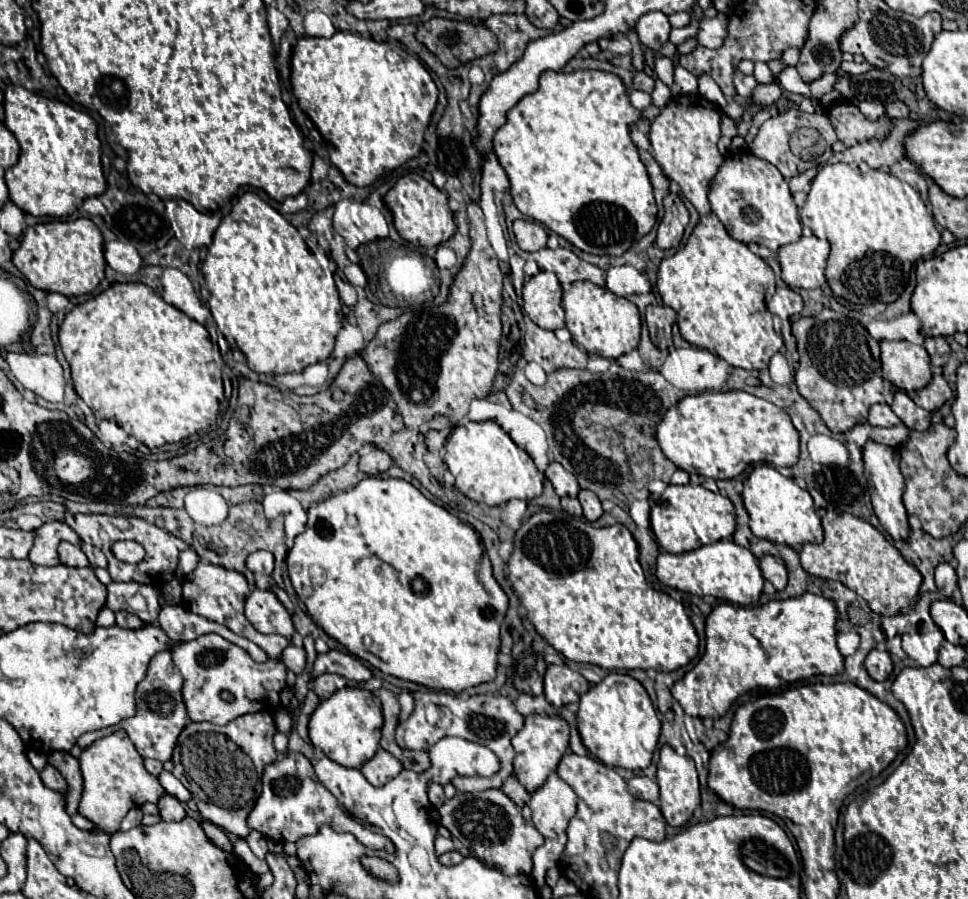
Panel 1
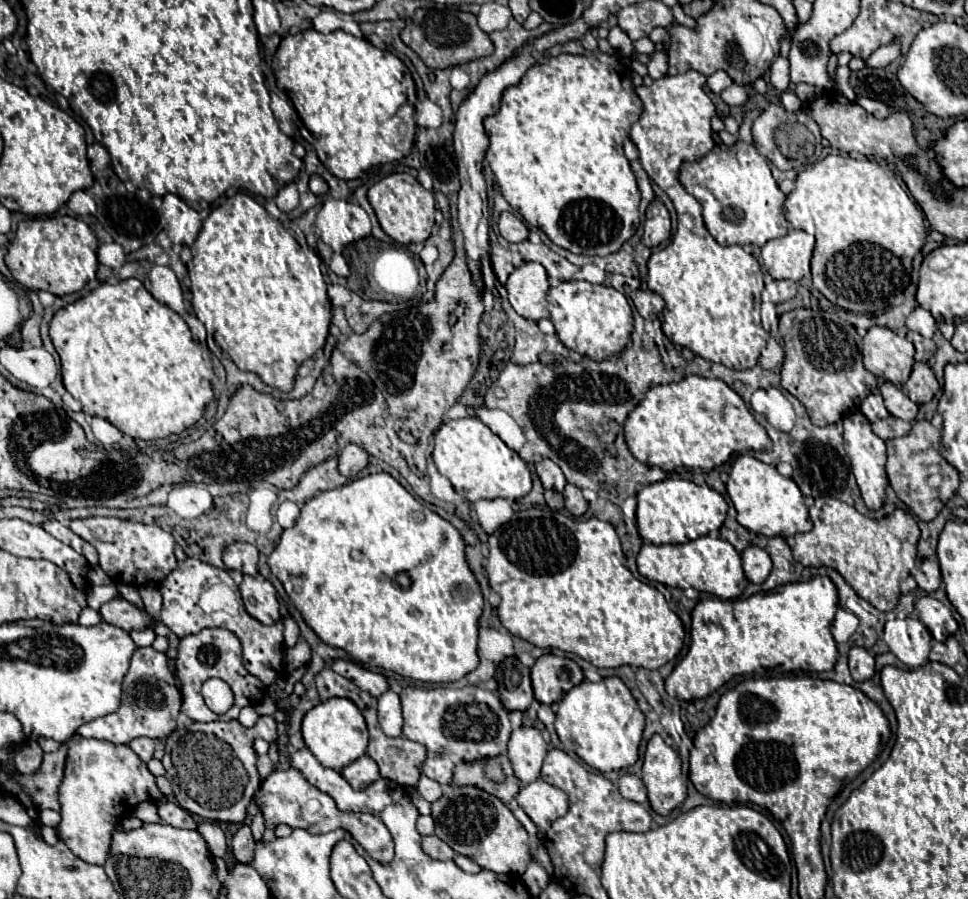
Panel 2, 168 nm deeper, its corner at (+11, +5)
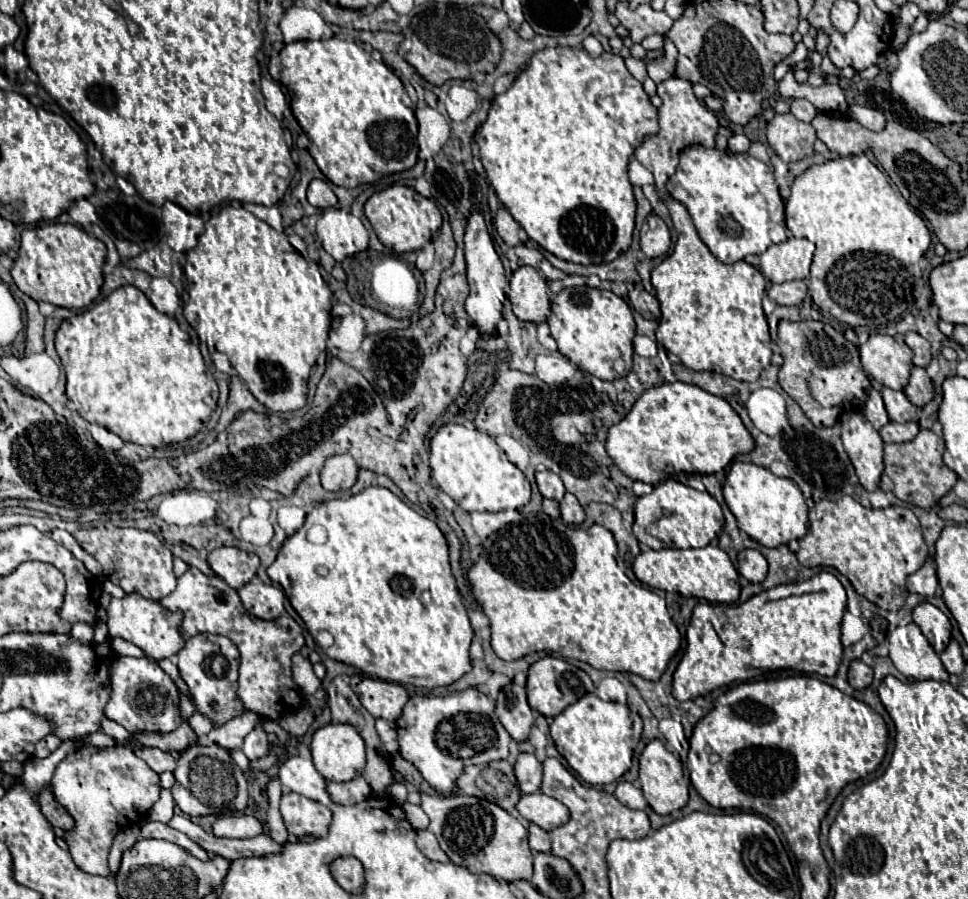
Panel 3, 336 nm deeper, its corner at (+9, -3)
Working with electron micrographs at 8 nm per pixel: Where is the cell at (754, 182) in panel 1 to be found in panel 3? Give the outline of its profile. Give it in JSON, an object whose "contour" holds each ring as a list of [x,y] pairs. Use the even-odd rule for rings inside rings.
{"contour":[[[688,147],[680,153],[680,165],[676,173],[666,183],[674,199],[682,201],[692,215],[696,231],[706,247],[724,263],[734,263],[746,255],[762,255],[770,245],[782,243],[786,239],[786,221],[784,221],[784,201],[778,193],[772,169],[762,161],[750,157],[748,153],[730,153],[720,149]]]}

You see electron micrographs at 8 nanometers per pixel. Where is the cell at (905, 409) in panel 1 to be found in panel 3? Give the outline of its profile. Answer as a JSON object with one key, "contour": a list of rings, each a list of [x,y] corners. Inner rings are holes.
{"contour":[[[890,387],[882,389],[882,399],[888,409],[888,417],[896,423],[906,423],[918,419],[918,407],[914,407],[902,391],[894,391]]]}

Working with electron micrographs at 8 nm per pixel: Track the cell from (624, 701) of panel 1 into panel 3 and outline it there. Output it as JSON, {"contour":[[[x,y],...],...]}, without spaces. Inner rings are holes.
{"contour":[[[586,693],[580,697],[580,701],[568,705],[568,709],[556,715],[550,725],[550,735],[556,743],[556,749],[590,785],[614,783],[632,767],[634,749],[642,732],[642,719],[634,717],[626,703],[602,701],[594,693]]]}

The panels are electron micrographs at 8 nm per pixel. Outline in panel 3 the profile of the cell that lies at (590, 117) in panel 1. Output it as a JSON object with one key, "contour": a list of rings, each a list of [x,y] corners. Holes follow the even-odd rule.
{"contour":[[[548,47],[538,51],[528,67],[522,71],[522,75],[514,81],[514,85],[494,97],[494,103],[490,107],[490,113],[486,117],[486,123],[474,133],[474,141],[480,149],[482,165],[488,173],[488,179],[498,195],[498,199],[504,203],[504,207],[510,211],[510,215],[520,223],[520,227],[528,233],[530,239],[534,239],[540,247],[554,253],[556,257],[580,265],[592,265],[592,263],[610,263],[620,253],[624,253],[632,243],[632,231],[634,231],[634,215],[636,215],[636,199],[632,193],[632,185],[628,181],[628,161],[634,155],[634,149],[642,143],[644,135],[658,131],[658,115],[656,107],[652,107],[650,97],[644,93],[642,83],[636,81],[630,71],[624,65],[624,59],[614,53],[602,53],[600,57],[592,59],[584,49],[570,49],[570,47]]]}

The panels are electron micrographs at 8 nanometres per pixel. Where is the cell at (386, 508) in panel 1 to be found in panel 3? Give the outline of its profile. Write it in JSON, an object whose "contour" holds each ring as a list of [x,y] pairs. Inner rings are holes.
{"contour":[[[366,487],[358,495],[310,509],[304,527],[284,541],[276,561],[268,567],[268,577],[282,585],[308,631],[326,629],[332,633],[334,645],[326,649],[326,655],[336,661],[382,681],[428,689],[450,685],[472,669],[468,653],[474,631],[450,569],[446,537],[434,521],[416,513],[386,487]],[[314,523],[328,531],[328,541],[322,545],[306,539],[306,531]]]}

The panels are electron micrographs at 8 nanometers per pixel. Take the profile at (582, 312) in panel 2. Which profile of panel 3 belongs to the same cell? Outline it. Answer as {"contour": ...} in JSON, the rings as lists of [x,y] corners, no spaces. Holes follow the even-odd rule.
{"contour":[[[590,287],[562,289],[552,299],[552,315],[548,319],[548,325],[552,337],[558,343],[558,351],[580,369],[606,381],[614,381],[630,373],[634,353],[632,339],[636,325],[632,309],[612,291]]]}

